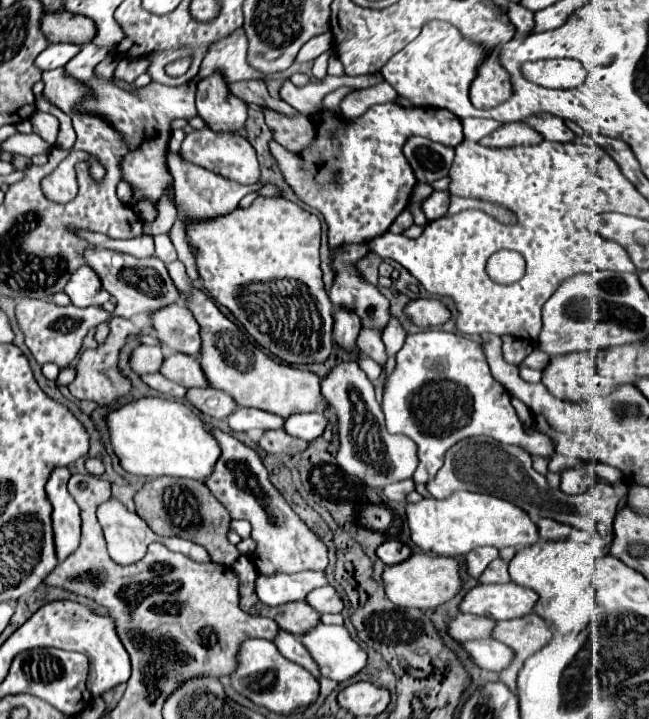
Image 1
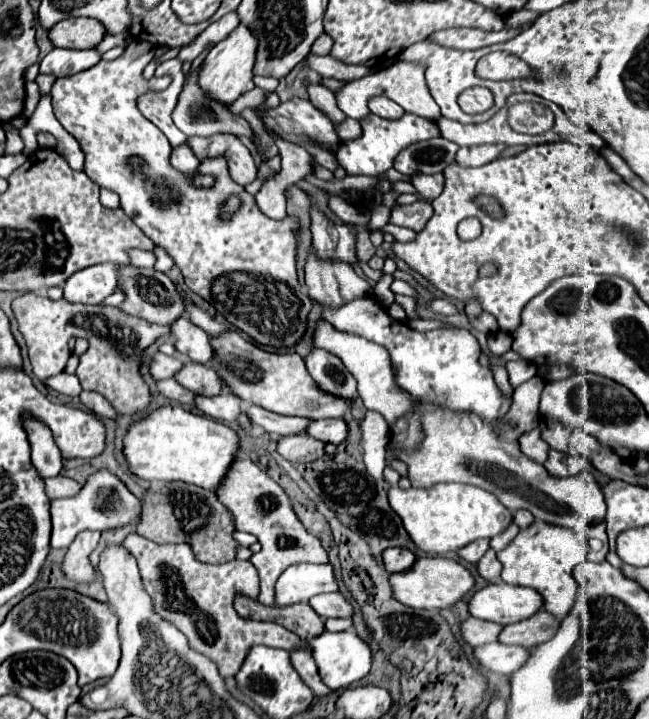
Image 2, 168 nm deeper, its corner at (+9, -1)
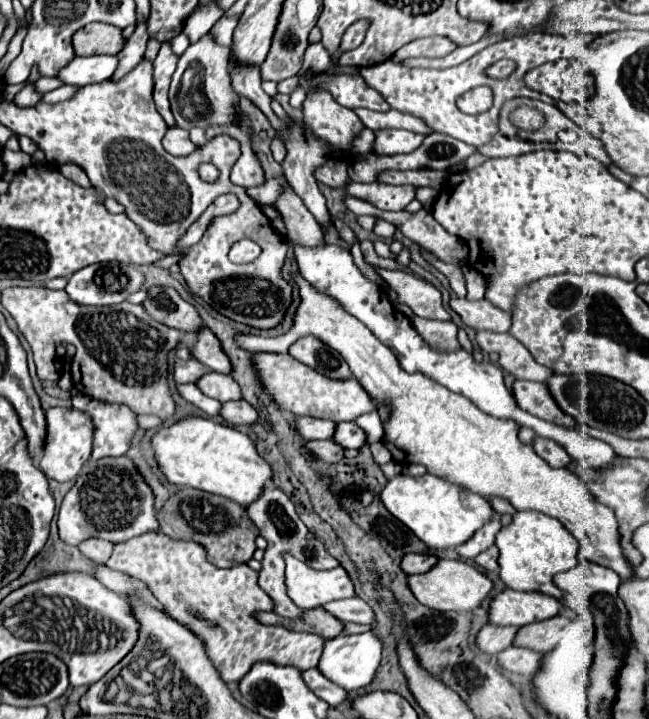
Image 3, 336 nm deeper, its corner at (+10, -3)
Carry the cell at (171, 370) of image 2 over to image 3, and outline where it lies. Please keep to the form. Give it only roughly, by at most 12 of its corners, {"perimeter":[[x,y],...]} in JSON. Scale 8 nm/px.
{"perimeter":[[176,360],[174,382],[196,382],[204,374],[198,360]]}

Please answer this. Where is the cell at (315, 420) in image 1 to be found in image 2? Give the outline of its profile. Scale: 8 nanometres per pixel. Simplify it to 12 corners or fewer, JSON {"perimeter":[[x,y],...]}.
{"perimeter":[[313,420],[307,434],[339,446],[347,434],[345,420]]}

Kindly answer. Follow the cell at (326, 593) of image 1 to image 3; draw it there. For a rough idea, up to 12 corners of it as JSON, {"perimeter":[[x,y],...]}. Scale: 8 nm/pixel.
{"perimeter":[[360,598],[324,604],[342,622],[372,624],[374,614]]}

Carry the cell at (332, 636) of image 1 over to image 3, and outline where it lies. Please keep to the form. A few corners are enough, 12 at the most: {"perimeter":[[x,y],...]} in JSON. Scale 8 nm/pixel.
{"perimeter":[[372,634],[324,642],[318,670],[344,690],[372,682],[382,642]]}

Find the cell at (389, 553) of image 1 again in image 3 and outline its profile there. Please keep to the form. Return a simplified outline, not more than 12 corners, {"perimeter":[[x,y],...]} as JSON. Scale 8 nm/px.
{"perimeter":[[406,554],[400,568],[410,576],[430,570],[438,558]]}

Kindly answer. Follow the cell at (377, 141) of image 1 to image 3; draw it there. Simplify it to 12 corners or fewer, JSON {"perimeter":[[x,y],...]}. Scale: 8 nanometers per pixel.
{"perimeter":[[396,128],[376,130],[374,154],[408,154],[424,136]]}

